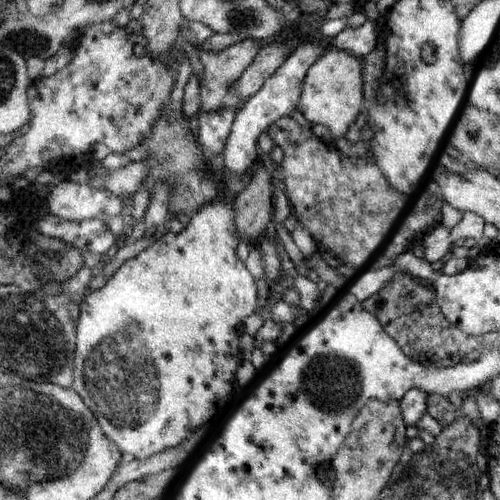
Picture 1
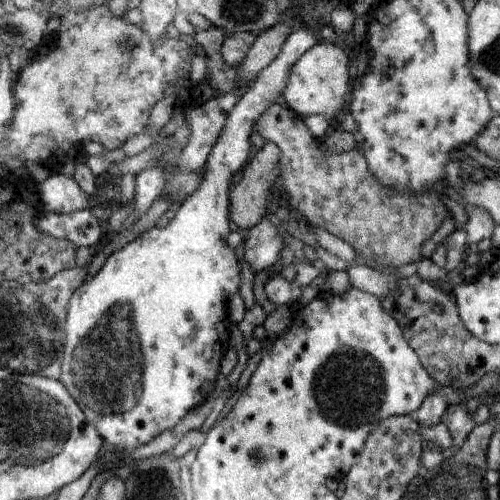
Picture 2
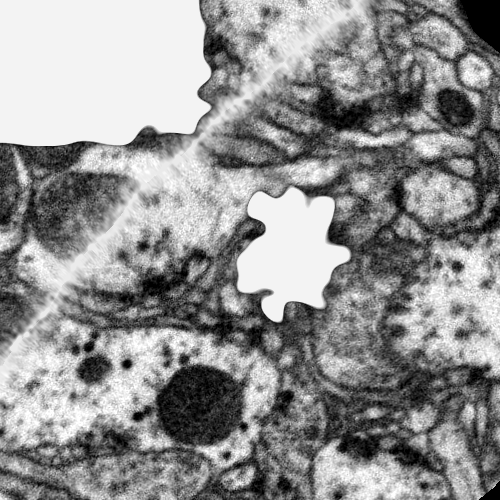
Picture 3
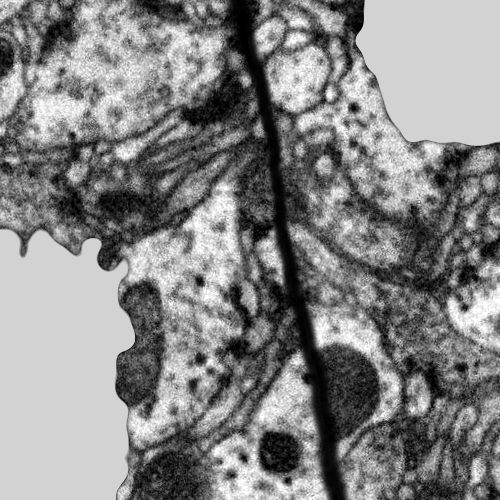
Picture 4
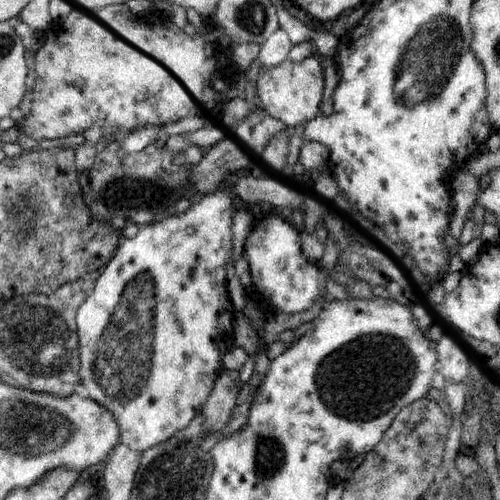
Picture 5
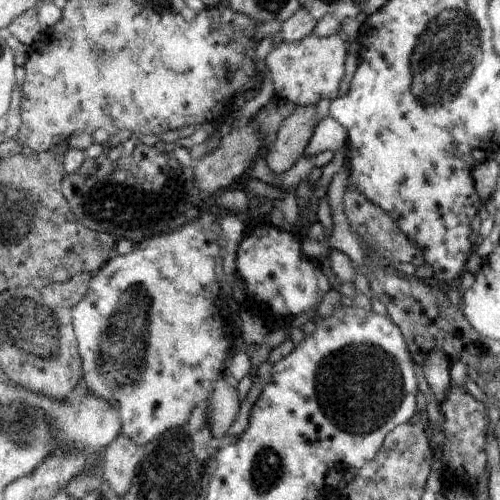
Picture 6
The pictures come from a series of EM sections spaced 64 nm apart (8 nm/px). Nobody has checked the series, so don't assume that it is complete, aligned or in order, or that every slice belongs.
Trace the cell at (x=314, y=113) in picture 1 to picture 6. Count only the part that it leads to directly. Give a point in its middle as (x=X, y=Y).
(x=305, y=71)

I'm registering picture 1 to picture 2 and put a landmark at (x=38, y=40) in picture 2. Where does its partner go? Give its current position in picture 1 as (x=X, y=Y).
(x=58, y=48)

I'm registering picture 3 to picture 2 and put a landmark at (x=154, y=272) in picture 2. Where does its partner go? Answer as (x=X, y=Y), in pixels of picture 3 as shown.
(x=176, y=182)

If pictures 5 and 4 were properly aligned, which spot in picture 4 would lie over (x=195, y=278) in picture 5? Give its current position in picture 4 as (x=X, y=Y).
(x=203, y=292)

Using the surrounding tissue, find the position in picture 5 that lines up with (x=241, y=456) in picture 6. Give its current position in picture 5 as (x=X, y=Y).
(x=245, y=453)

